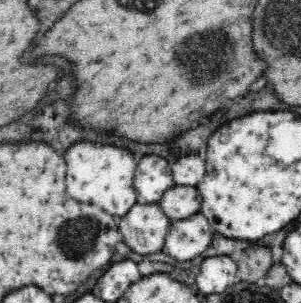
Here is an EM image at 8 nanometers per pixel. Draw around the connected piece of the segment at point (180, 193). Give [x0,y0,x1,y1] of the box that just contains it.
[157,185,200,221]

